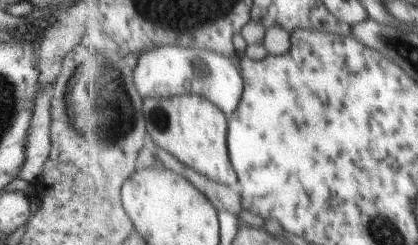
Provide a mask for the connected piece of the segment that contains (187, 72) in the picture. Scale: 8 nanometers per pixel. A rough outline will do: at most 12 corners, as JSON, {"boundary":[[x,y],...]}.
{"boundary":[[159,46],[140,55],[143,99],[197,94],[229,117],[240,107],[237,58]]}

